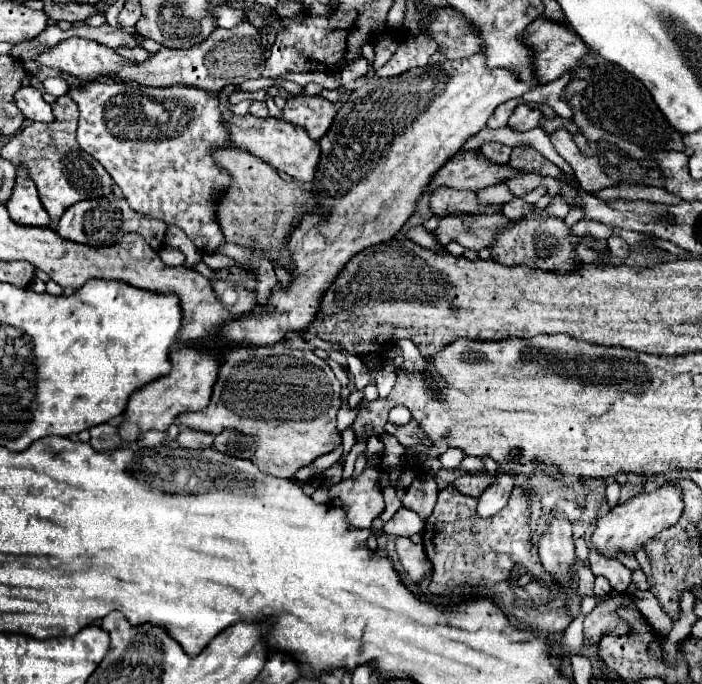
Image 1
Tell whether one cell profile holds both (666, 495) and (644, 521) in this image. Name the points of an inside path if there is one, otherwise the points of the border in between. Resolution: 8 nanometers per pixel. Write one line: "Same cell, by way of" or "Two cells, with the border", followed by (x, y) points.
Same cell, by way of (644, 519)

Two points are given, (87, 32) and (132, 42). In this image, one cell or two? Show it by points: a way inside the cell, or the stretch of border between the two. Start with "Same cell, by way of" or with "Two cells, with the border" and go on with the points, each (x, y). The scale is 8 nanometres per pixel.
Same cell, by way of (110, 37)

